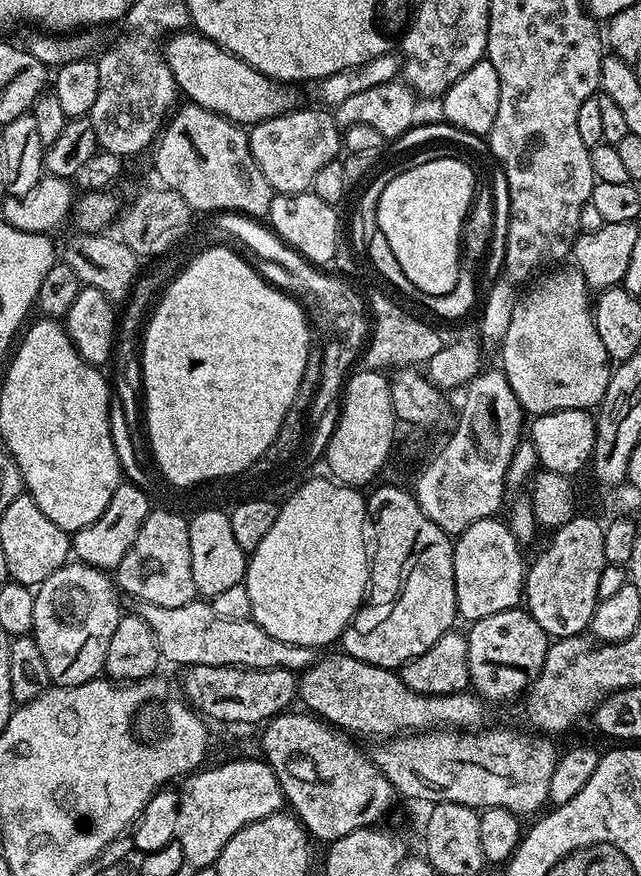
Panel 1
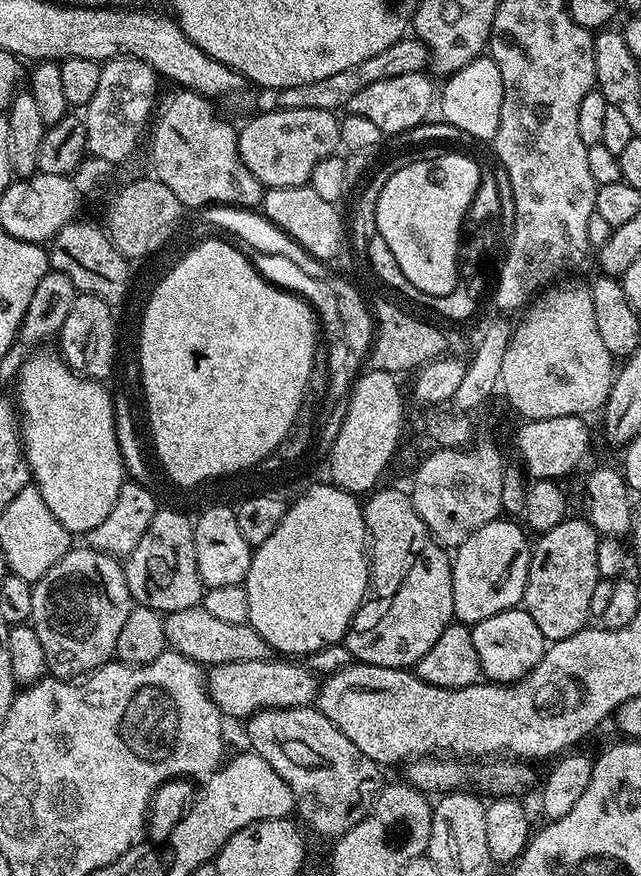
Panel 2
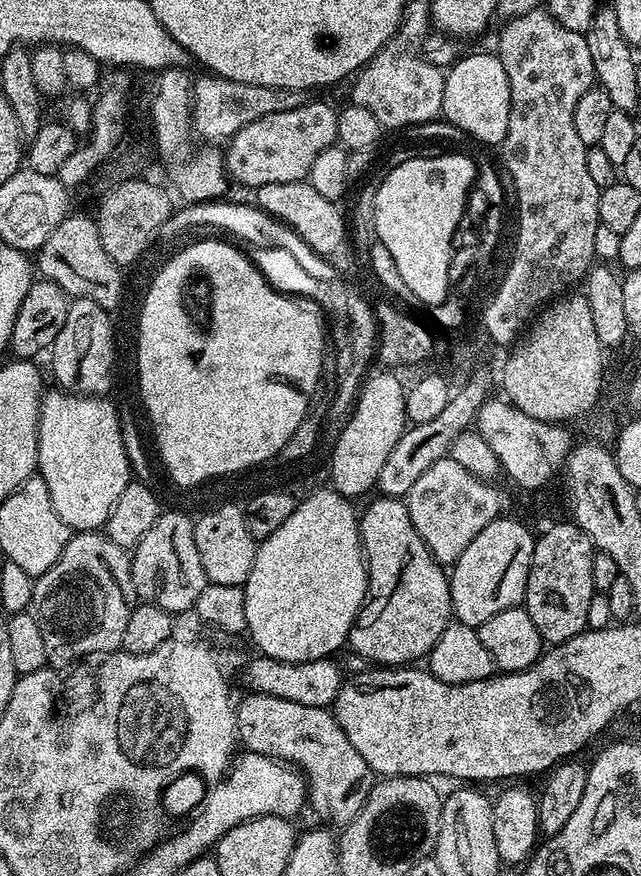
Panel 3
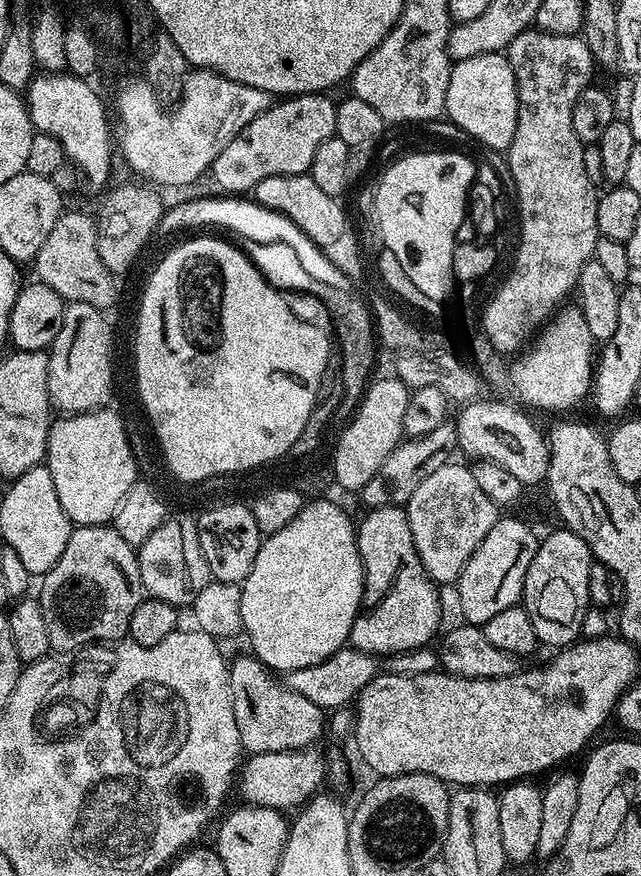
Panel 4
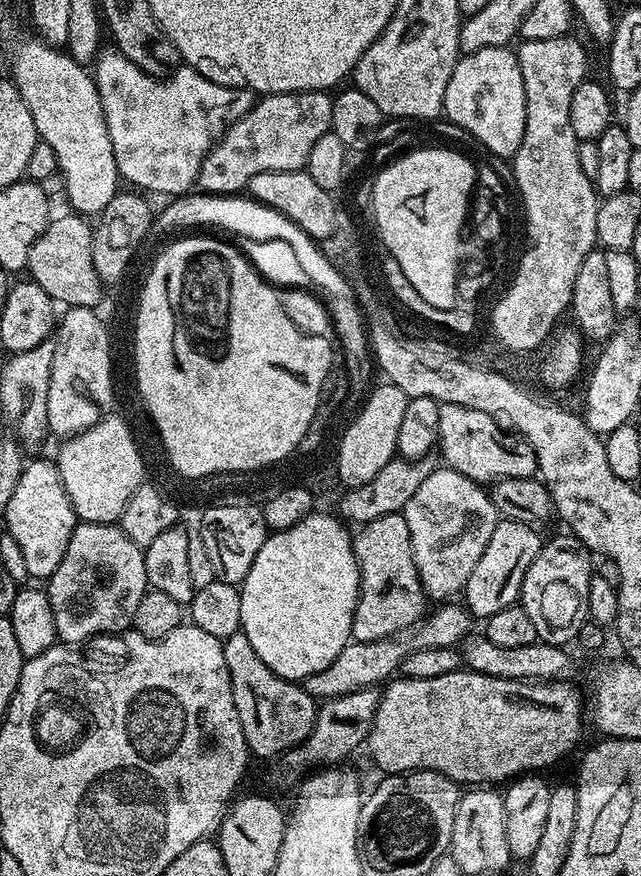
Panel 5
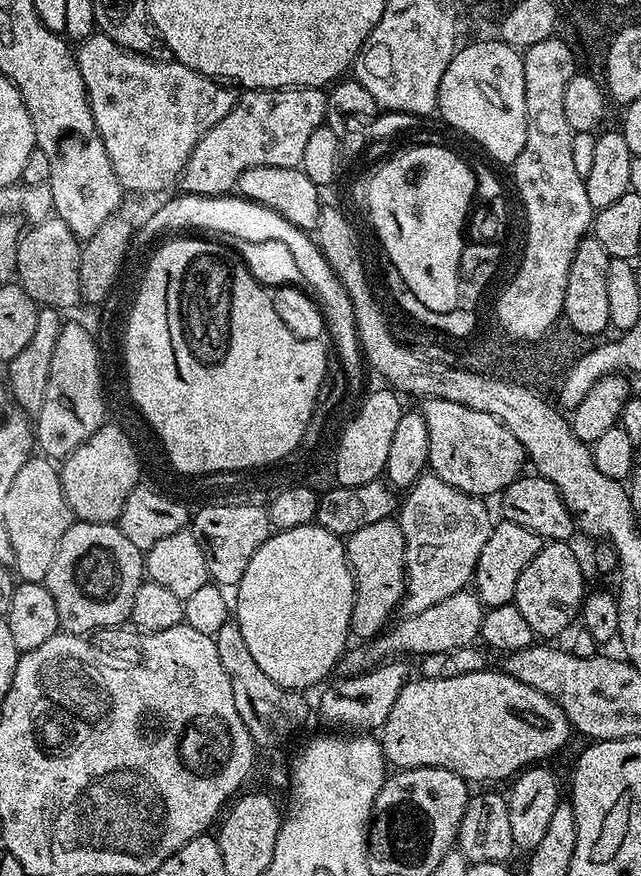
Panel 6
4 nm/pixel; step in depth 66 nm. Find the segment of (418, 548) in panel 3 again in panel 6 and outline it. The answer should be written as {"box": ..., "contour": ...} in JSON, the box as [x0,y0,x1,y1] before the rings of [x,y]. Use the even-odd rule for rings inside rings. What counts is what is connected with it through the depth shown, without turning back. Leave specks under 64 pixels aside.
{"box":[346,519,408,638],"contour":[[[395,519],[374,522],[371,526],[362,526],[353,536],[347,537],[346,551],[348,563],[352,569],[352,578],[356,582],[356,601],[352,607],[351,635],[360,638],[376,638],[385,631],[392,611],[401,607],[406,595],[408,575],[404,569],[404,551],[406,542]]]}

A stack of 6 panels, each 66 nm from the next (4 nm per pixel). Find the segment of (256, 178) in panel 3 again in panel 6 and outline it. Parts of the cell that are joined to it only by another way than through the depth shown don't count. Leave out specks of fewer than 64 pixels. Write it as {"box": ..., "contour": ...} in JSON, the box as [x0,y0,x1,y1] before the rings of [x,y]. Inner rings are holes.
{"box":[178,88,328,196],"contour":[[[253,88],[196,143],[178,188],[189,196],[223,196],[236,188],[238,178],[254,166],[298,168],[310,134],[325,123],[328,97],[324,88]]]}

